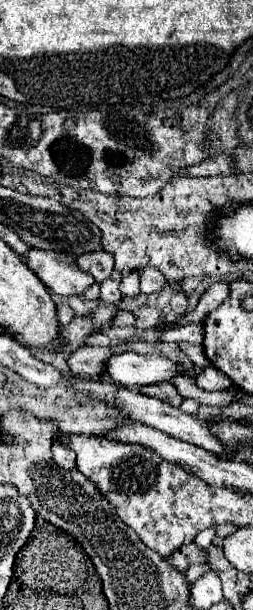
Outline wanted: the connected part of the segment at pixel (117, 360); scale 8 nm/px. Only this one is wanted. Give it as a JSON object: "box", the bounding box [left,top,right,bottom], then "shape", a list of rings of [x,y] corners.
{"box":[106,352,178,388],"shape":[[[122,352],[112,354],[106,360],[106,376],[122,386],[136,388],[154,382],[168,382],[178,368],[174,362],[166,360],[164,356],[140,356],[136,352]]]}

